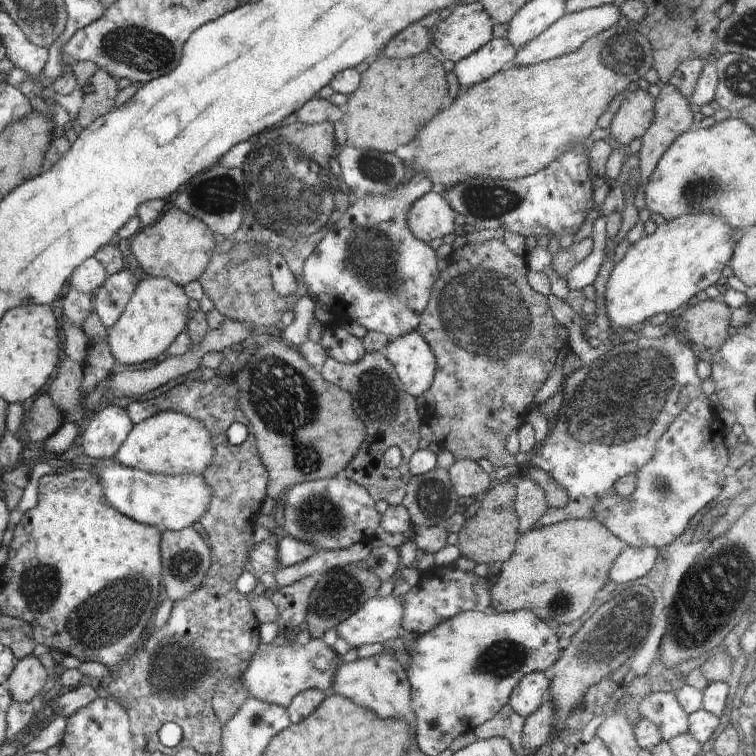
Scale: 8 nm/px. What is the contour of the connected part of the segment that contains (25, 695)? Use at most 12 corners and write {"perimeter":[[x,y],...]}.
{"perimeter":[[37,657],[17,659],[6,687],[14,701],[40,694],[47,669]]}

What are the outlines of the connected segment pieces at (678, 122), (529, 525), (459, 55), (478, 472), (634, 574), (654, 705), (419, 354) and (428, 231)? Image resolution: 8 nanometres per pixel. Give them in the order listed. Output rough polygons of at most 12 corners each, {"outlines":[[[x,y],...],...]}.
{"outlines":[[[669,82],[655,98],[641,138],[641,179],[634,200],[646,206],[644,184],[680,134],[694,128],[691,102]],[[516,478],[518,534],[536,527],[546,512],[544,490]],[[480,1],[438,20],[433,43],[455,63],[494,36]],[[460,459],[449,468],[457,495],[480,498],[493,475]],[[652,546],[626,547],[609,582],[636,582],[654,566]],[[652,692],[638,714],[663,741],[689,732],[675,693]],[[417,330],[383,352],[408,394],[430,388],[436,357]],[[441,193],[412,204],[406,224],[430,244],[454,232],[457,212]]]}

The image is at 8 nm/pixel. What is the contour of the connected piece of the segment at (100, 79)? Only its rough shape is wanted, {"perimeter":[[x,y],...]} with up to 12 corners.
{"perimeter":[[97,69],[82,88],[78,129],[116,108],[117,80]]}

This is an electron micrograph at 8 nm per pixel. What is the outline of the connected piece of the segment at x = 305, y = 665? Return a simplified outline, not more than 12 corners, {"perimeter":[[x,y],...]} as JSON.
{"perimeter":[[323,639],[260,643],[242,676],[250,697],[287,709],[330,688],[341,656]]}

